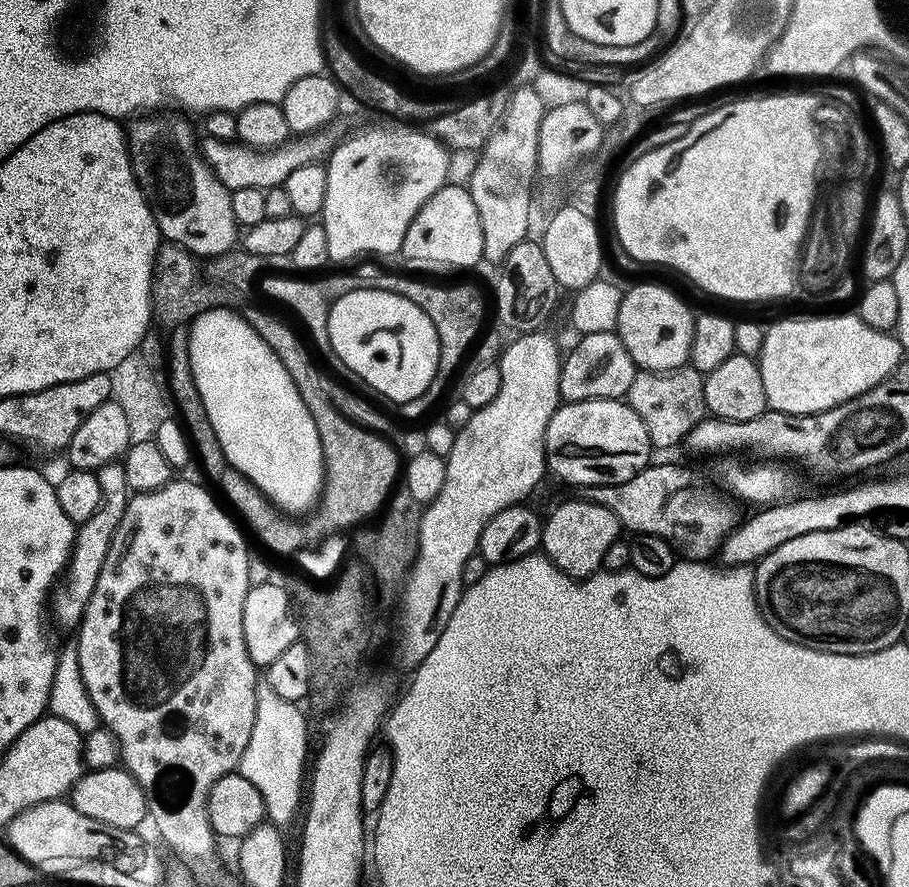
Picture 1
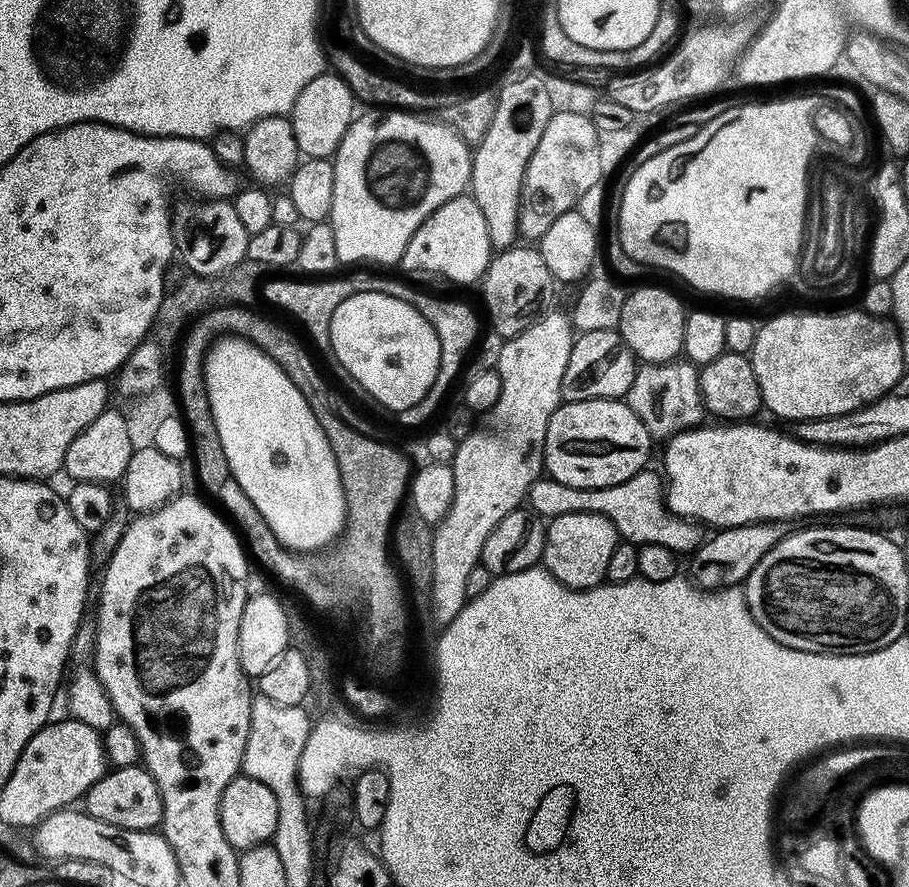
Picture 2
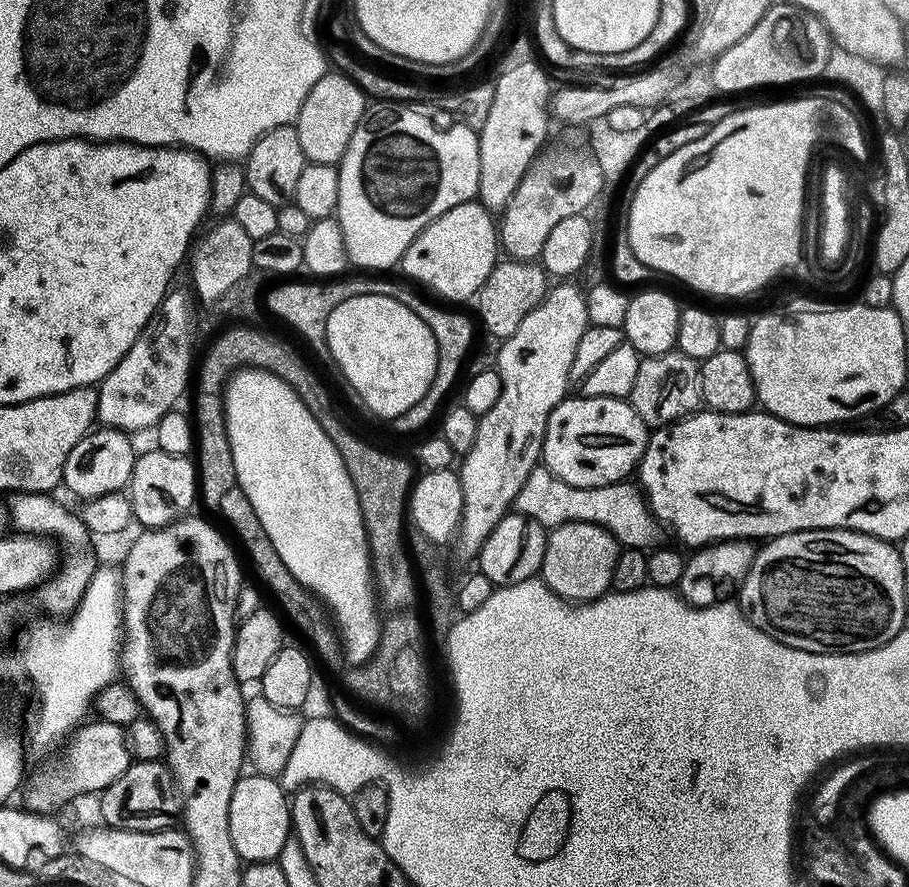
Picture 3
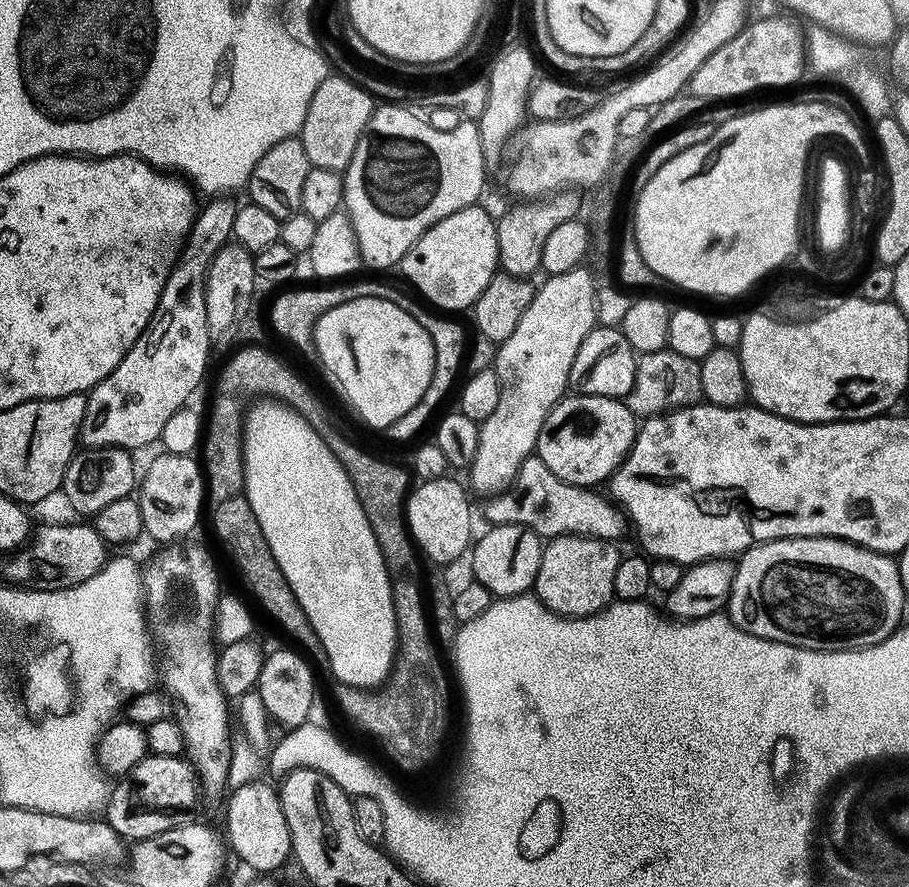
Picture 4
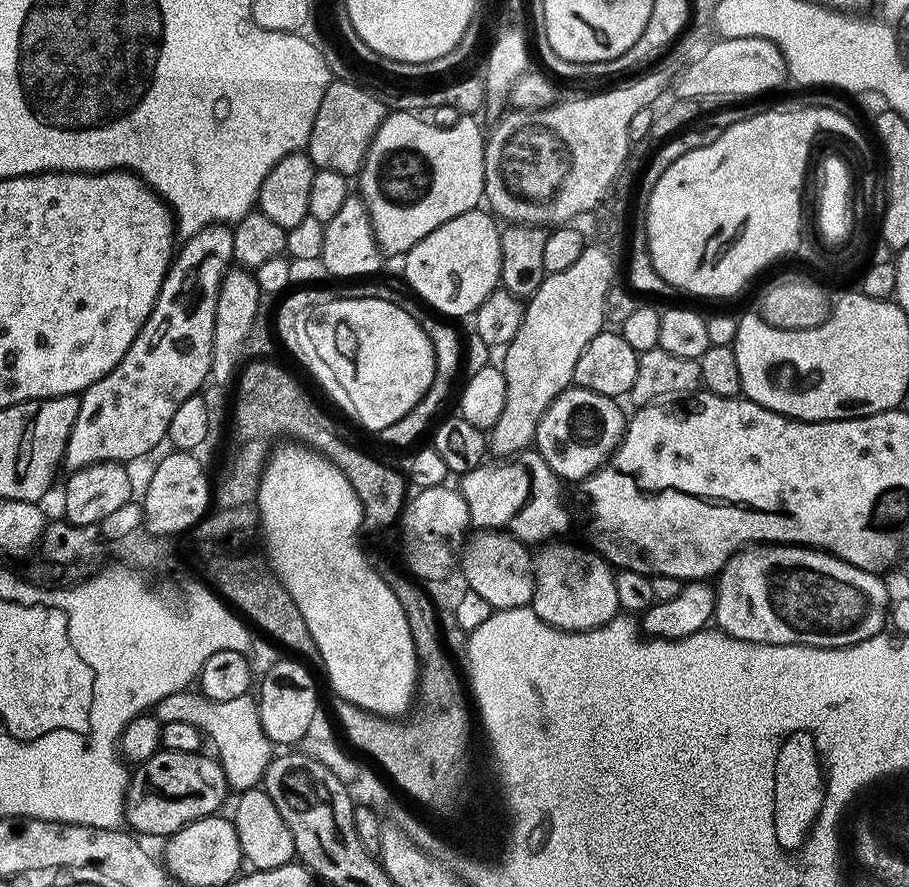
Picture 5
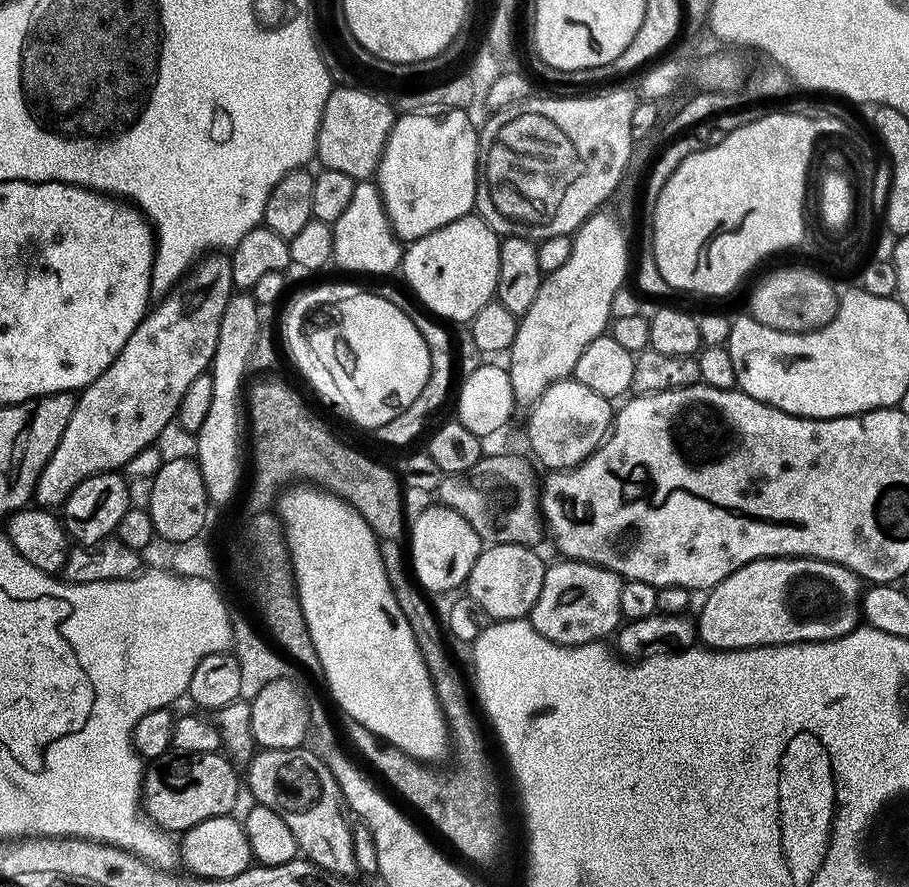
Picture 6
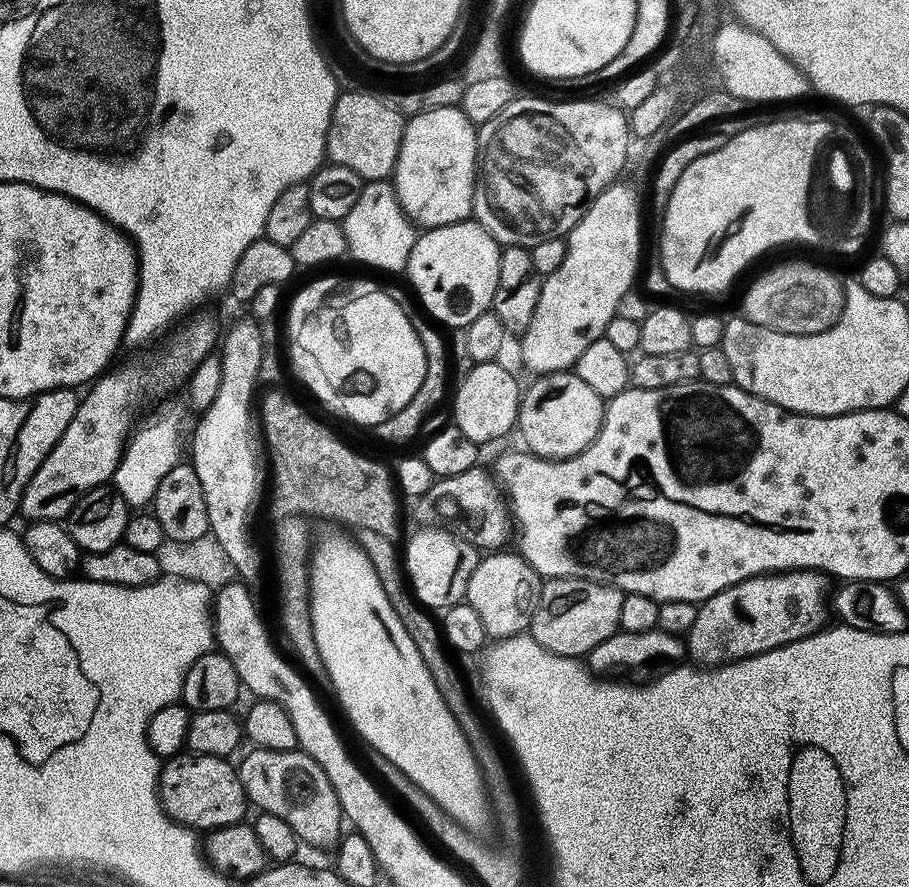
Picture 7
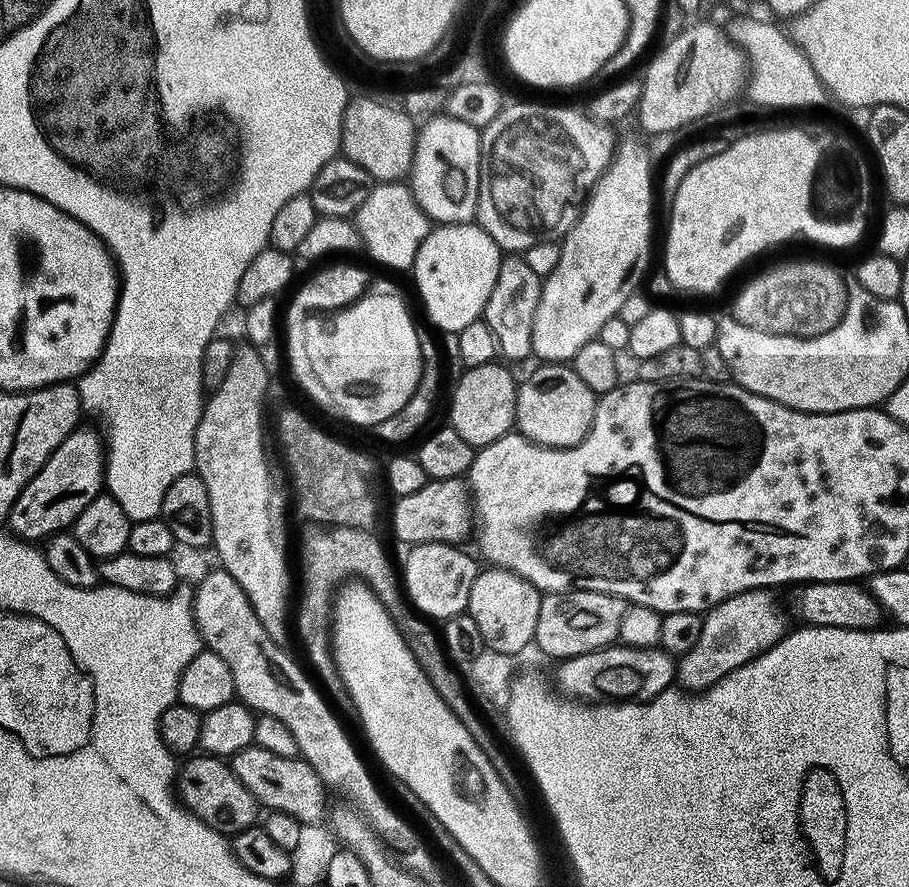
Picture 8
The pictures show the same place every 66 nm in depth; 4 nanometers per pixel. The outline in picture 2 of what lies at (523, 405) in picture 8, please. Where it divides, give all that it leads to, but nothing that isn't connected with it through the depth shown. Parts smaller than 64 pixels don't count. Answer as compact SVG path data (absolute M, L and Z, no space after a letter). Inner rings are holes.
M623 399L564 402L546 426L544 468L551 479L566 482L566 486L618 486L649 467L652 444L653 436Z

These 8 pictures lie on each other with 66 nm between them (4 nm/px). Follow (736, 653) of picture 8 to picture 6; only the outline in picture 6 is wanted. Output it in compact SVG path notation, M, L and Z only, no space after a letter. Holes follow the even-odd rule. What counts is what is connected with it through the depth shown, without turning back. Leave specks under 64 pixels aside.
M775 556L751 560L722 582L707 589L700 616L695 617L698 640L703 647L722 652L764 648L767 644L813 644L842 638L861 623L862 581L846 566L805 556Z

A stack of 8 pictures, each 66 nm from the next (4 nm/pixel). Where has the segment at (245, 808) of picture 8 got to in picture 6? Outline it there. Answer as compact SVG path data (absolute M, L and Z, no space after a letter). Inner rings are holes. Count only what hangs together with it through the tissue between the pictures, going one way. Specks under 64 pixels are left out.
M220 752L210 754L169 754L157 760L145 771L140 798L145 816L169 834L189 832L206 818L227 816L240 796L237 765Z

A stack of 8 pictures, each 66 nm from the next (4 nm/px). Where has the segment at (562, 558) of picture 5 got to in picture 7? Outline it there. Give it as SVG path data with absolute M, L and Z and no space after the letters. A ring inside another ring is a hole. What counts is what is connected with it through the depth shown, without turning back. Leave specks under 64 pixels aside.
M551 578L543 581L538 606L532 615L530 635L534 637L542 647L559 656L571 656L573 658L587 657L606 638L610 638L620 628L619 615L622 611L622 602L625 593L613 584L605 584L598 580L579 580L578 578Z

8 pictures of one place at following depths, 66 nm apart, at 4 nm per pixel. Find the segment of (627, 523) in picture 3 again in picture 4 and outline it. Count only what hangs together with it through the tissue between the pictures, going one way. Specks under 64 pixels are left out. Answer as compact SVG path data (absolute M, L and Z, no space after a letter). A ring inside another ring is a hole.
M530 455L518 470L512 483L503 492L497 492L485 506L487 523L517 524L537 532L541 538L554 536L589 536L609 542L620 542L624 536L626 517L619 504L613 502L603 491L579 488L566 482L542 462L538 455Z

